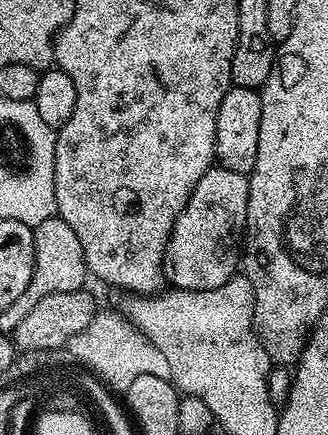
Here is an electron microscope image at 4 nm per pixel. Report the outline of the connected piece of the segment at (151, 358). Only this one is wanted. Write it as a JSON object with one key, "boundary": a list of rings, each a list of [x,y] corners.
{"boundary":[[[102,309],[75,336],[71,336],[68,347],[73,349],[72,355],[78,361],[85,358],[90,363],[88,370],[101,380],[113,392],[124,392],[139,376],[163,376],[171,379],[171,368],[167,365],[167,356],[139,332],[116,309]]]}

